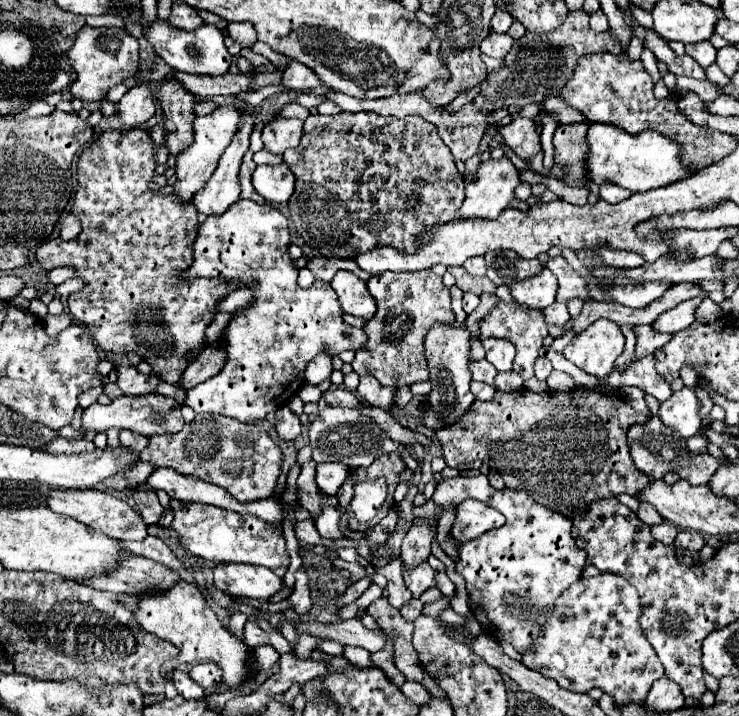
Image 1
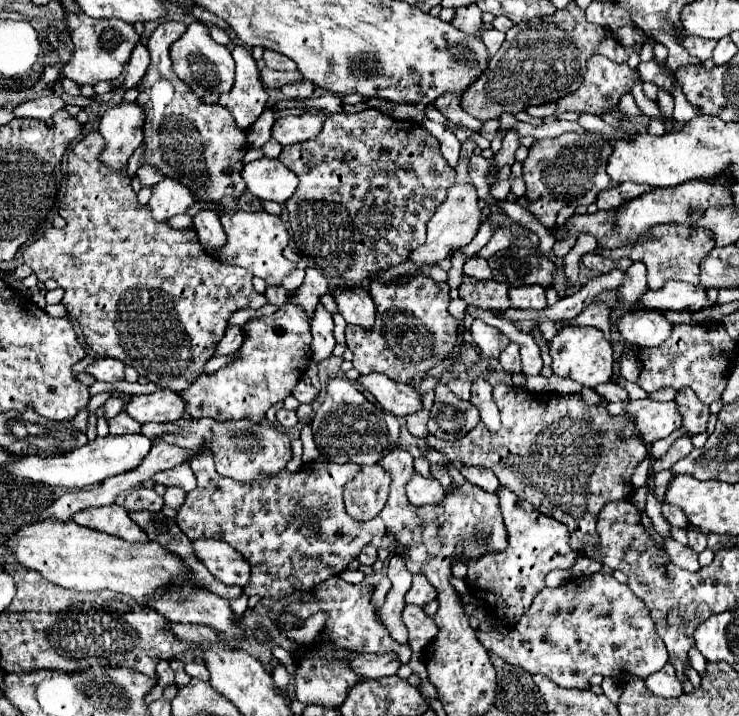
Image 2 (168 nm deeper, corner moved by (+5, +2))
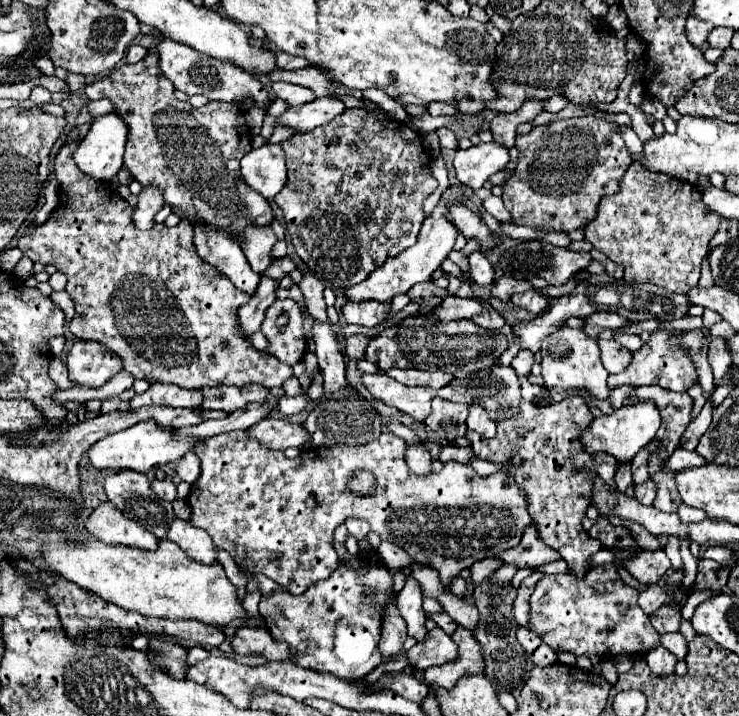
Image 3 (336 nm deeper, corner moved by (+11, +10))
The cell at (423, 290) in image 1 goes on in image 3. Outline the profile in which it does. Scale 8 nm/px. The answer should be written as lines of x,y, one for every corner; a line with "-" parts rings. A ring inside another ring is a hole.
427,280
421,284
415,284
409,288
407,296
411,302
419,304
419,310
411,316
407,316
403,322
385,328
381,336
371,338
365,350
365,358
379,366
379,370
387,372
391,368
417,368
417,370
443,370
449,374
459,372
477,372
491,366
503,350
507,350
507,336
509,326
501,328
499,332
487,332
481,330
471,320
451,320
451,322
433,322
433,298
443,298
447,294
445,288
439,288
435,280

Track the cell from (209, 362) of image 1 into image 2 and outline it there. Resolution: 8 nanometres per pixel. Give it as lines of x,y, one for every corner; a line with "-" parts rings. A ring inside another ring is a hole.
229,326
221,344
217,346
217,354
219,356
225,356
225,354
233,354
239,350
239,346
243,344
243,334
245,332
245,326

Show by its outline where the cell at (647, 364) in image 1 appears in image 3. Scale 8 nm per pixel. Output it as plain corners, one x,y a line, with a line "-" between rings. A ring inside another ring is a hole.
599,340
599,348
601,348
603,366
607,368
609,374
619,374
621,370
625,370
629,366
629,362
633,358
633,352
623,348
615,340

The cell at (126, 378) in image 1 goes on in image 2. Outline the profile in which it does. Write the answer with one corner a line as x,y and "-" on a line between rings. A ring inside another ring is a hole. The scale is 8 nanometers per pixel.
97,358
87,368
87,374
91,374
99,382
119,382
123,380
123,362
115,358

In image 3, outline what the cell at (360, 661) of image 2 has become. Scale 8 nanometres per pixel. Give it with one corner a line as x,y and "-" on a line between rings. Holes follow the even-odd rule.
433,628
427,632
425,640
417,642
411,650
401,650
395,660
405,658
411,666
415,668
429,668
429,666
439,666
457,656
457,644
447,636
441,628

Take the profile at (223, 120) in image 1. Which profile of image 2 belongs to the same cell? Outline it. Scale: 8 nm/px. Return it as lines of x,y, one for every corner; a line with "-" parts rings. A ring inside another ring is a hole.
165,178
159,184
155,184
151,192
153,194
149,200
149,210
157,222
165,222
175,214
183,214
195,204
191,190
179,186
179,182
171,178

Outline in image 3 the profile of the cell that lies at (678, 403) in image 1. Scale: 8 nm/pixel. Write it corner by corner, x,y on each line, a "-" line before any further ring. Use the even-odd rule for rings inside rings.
643,400
631,406
623,406
611,415
596,417
591,426
581,436
585,450
589,452
607,452
613,454
619,462
631,462
631,458
649,442
653,442
661,426
661,416
657,406
651,400

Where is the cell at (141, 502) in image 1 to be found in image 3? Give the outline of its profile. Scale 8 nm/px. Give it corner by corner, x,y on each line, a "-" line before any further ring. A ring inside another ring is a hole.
153,480
151,482
151,490
163,498
163,500
169,500
173,502
177,498
177,490
175,490
175,484
171,480

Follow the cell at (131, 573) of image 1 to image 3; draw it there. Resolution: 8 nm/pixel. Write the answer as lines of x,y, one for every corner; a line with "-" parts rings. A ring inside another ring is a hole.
235,628
235,634
231,636
231,646
235,654
261,654
267,660
289,660
293,656
287,644
275,642
271,634
263,628

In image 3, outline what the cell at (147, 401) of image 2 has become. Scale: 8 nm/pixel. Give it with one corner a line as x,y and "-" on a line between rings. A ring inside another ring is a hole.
151,384
143,394
135,394
131,400
131,410
141,406
169,406
169,408
197,408
201,404
199,390
185,390
173,384

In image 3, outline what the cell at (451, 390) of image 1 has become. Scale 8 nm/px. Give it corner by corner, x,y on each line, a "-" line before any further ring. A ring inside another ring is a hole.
435,398
433,412
425,418
425,424
437,434
439,440
453,442
455,438
465,436
467,416
469,416
469,406
453,404
445,398

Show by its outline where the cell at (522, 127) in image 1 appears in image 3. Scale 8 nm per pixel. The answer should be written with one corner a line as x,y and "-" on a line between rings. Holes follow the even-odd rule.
495,140
489,144
477,144
469,150
457,150
455,154
455,170
461,184
479,190
489,176
503,170
509,162
507,148

